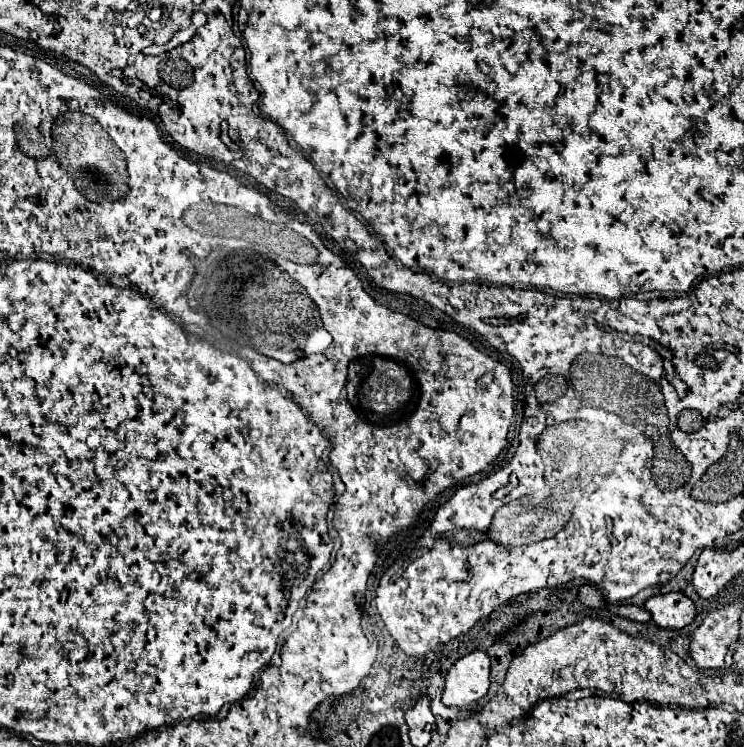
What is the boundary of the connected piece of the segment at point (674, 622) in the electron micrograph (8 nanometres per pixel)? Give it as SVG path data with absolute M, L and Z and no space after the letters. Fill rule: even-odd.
M683 593L655 595L645 601L645 609L663 629L683 629L695 619L695 605Z

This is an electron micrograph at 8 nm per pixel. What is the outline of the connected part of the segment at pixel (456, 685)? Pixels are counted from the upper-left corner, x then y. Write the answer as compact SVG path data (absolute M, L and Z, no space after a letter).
M473 651L455 661L445 679L441 701L447 707L463 707L477 703L489 691L489 657Z

